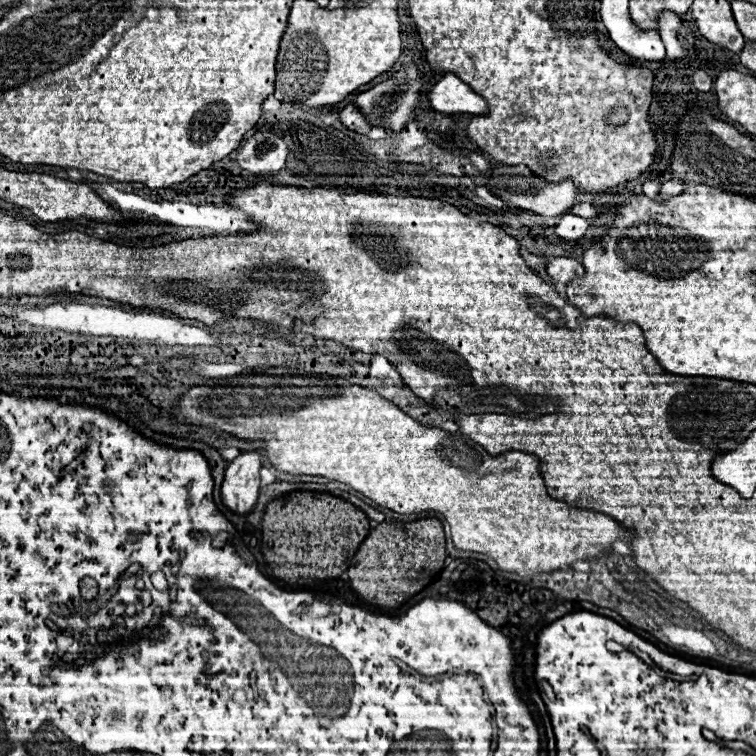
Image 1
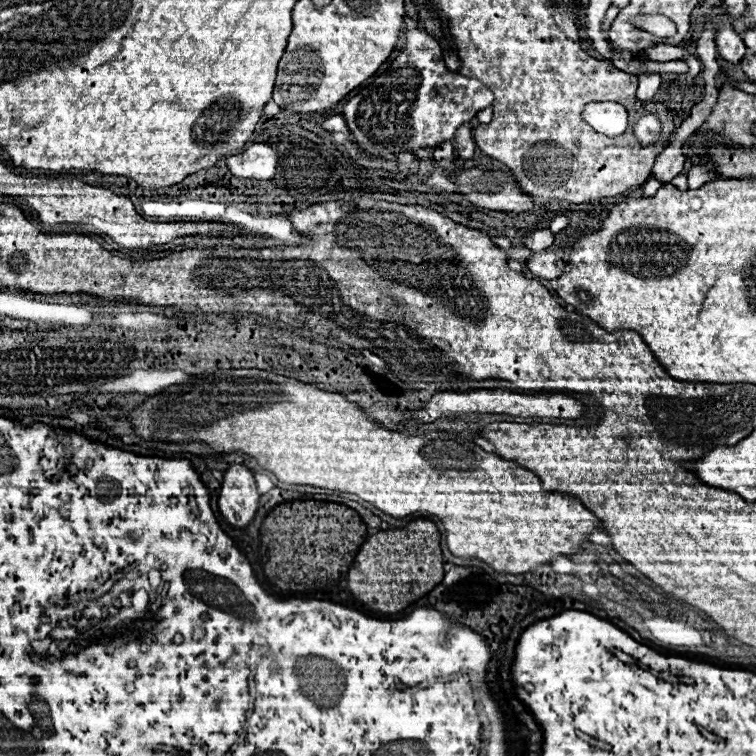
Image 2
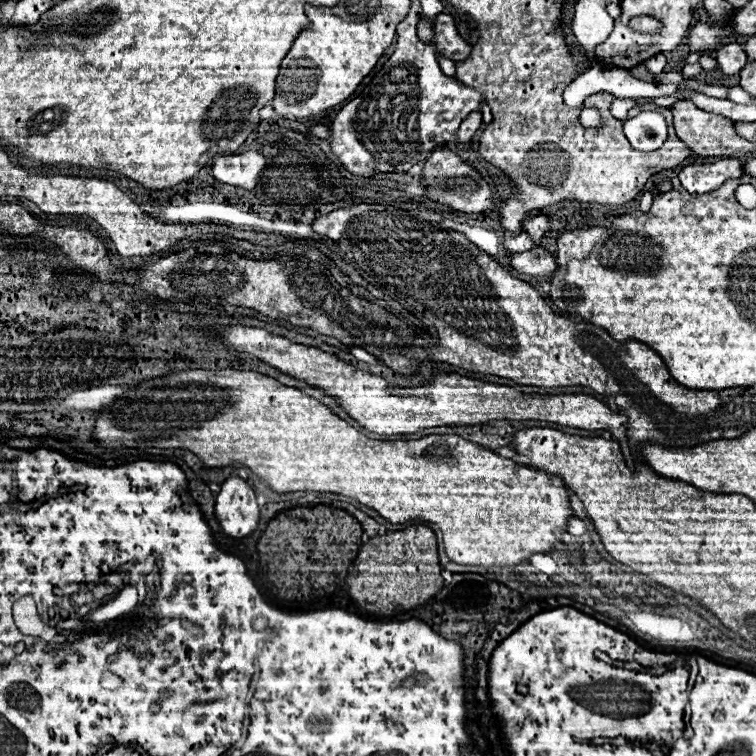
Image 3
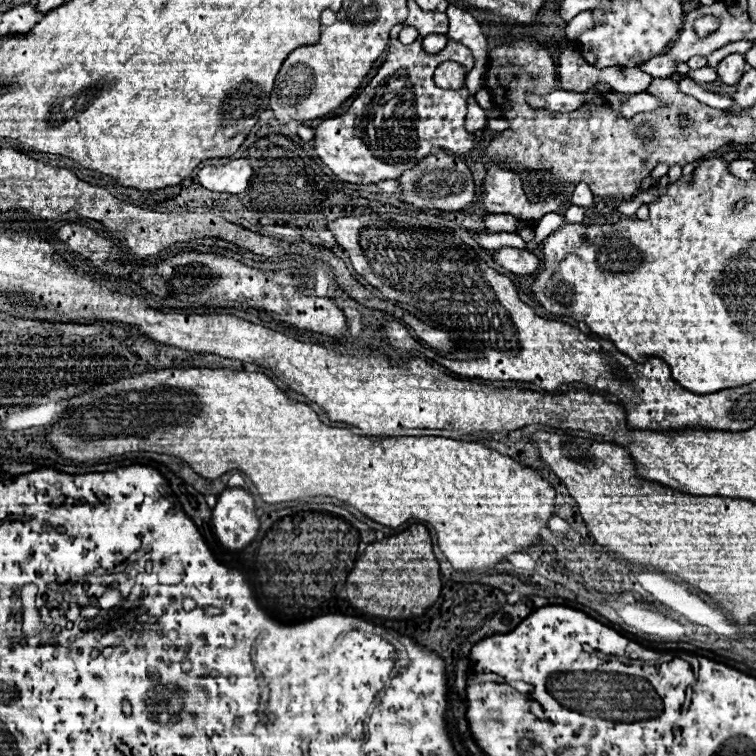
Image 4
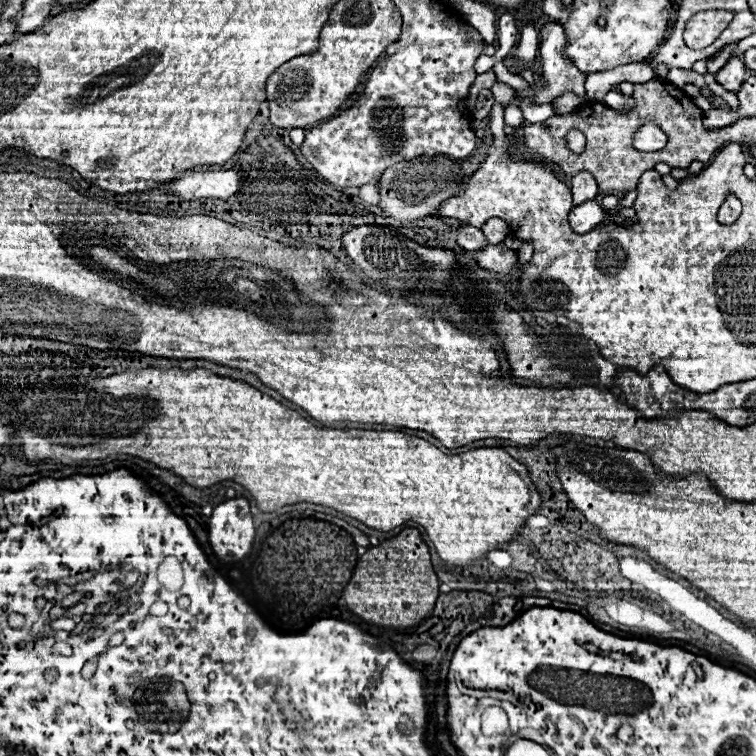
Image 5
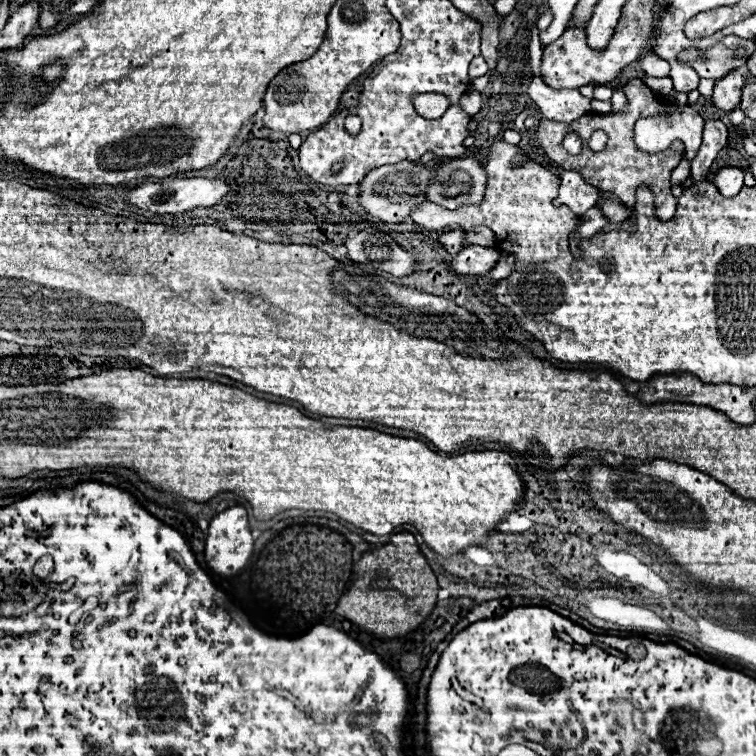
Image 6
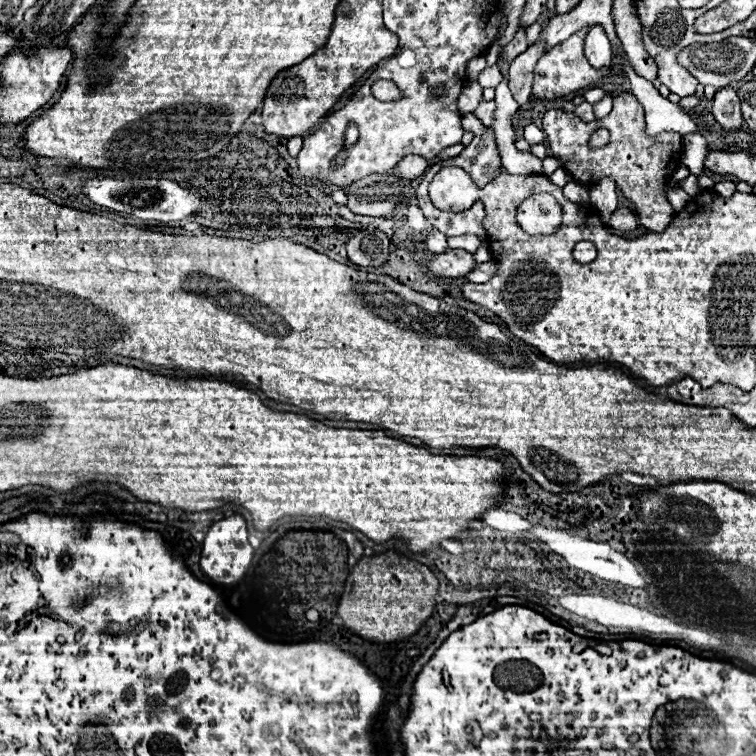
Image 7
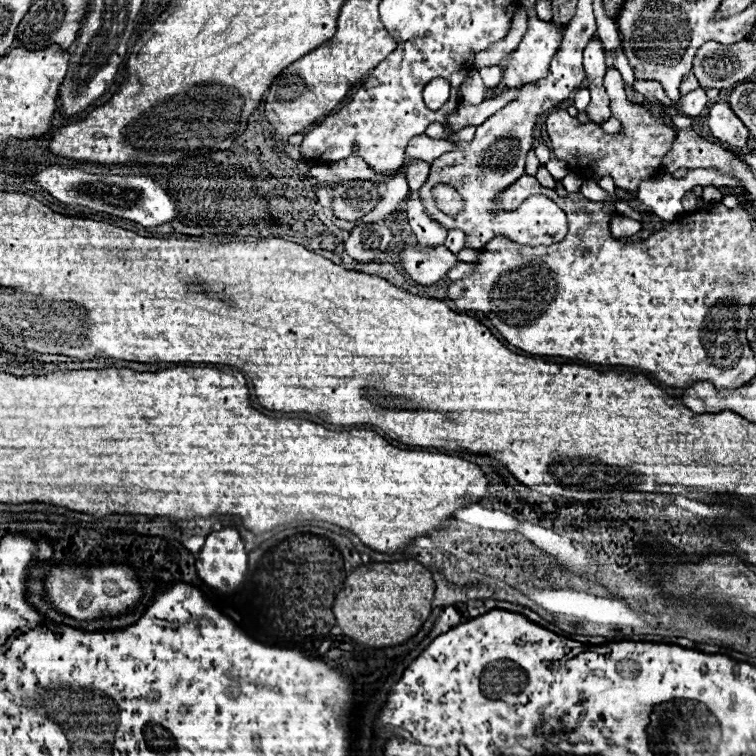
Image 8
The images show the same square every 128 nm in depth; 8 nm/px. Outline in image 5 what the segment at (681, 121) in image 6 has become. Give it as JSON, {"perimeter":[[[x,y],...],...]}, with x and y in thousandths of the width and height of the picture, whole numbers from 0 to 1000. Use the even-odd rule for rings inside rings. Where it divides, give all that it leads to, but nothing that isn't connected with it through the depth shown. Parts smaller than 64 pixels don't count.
{"perimeter":[[[852,164],[839,180],[839,196],[849,201],[868,201],[881,190],[881,177],[868,164]]]}

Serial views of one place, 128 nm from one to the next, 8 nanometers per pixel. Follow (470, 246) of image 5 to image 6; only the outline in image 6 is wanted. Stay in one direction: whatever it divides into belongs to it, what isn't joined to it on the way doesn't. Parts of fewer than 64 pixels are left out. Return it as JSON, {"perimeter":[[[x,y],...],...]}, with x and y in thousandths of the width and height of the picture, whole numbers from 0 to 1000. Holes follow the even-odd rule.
{"perimeter":[[[598,304],[593,310],[582,310],[582,323],[595,333],[595,336],[603,336],[608,333],[616,323],[614,323],[614,304]]]}

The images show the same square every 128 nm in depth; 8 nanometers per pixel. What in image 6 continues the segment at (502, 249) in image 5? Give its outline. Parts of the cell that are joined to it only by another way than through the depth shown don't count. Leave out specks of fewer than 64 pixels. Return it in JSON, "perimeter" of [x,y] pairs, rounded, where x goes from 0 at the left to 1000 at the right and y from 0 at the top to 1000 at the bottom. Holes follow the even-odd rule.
{"perimeter":[[[616,325],[601,339],[598,354],[606,362],[646,362],[664,339],[667,333],[656,325]]]}

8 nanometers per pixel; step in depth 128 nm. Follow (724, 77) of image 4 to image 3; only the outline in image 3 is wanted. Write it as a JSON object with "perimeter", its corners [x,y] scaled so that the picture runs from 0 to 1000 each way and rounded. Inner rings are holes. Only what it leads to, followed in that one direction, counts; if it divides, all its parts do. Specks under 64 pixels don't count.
{"perimeter":[[[966,56],[966,58],[955,58],[950,63],[947,79],[950,79],[950,87],[958,93],[958,98],[968,101],[968,98],[976,98],[987,87],[989,74],[987,74],[981,58]]]}

